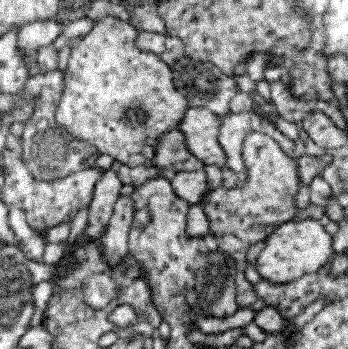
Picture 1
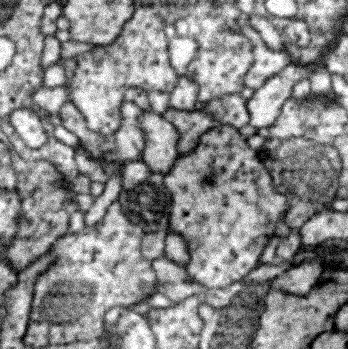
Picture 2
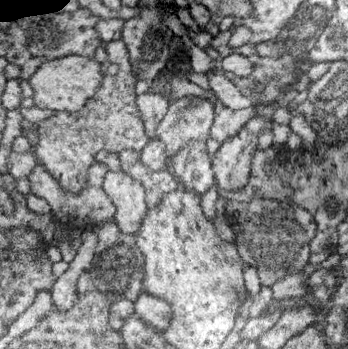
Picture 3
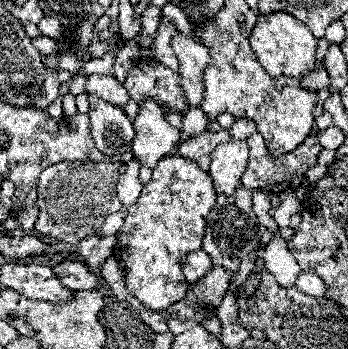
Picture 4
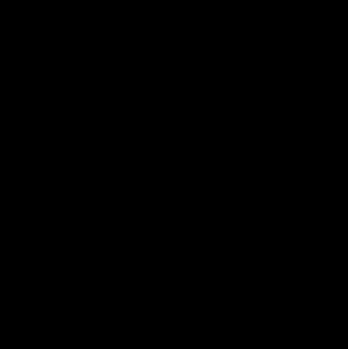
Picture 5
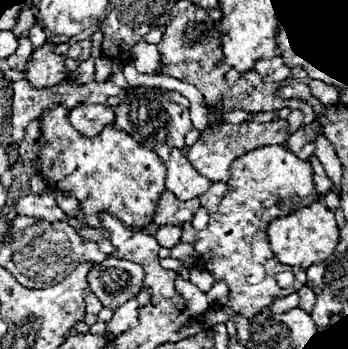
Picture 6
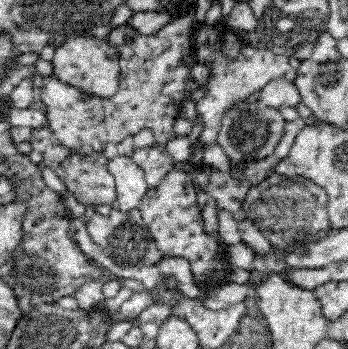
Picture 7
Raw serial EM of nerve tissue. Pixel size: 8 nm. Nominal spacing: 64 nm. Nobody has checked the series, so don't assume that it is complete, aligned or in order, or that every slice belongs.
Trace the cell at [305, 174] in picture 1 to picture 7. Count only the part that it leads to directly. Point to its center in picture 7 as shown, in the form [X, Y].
[20, 133]

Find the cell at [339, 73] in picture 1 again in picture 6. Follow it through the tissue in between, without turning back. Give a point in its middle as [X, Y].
[272, 69]

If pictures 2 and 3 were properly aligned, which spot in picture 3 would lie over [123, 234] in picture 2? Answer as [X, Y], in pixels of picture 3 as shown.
[91, 299]

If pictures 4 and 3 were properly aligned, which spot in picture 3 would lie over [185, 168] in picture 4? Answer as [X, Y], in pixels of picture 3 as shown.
[168, 205]

